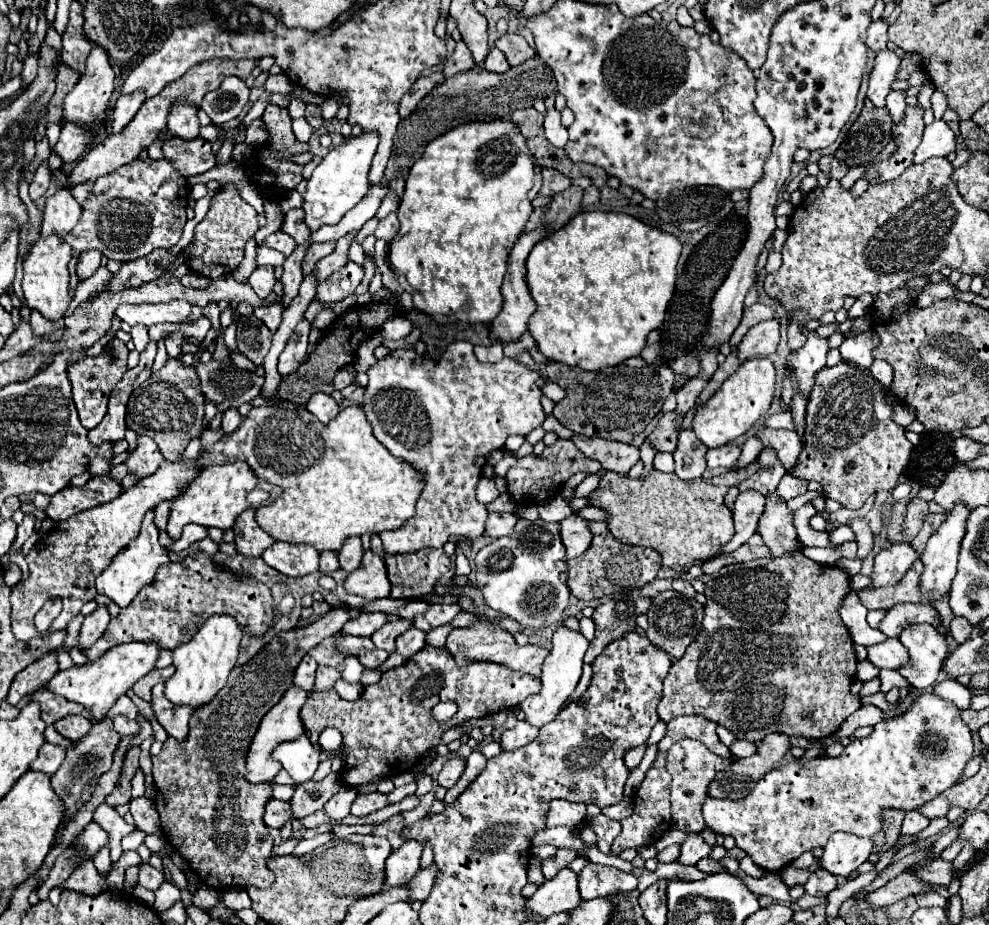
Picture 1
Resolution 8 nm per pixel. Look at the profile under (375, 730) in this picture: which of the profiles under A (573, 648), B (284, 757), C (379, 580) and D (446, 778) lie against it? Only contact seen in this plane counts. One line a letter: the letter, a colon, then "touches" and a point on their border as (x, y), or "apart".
A: touches (532, 693)
B: touches (310, 742)
C: apart
D: apart

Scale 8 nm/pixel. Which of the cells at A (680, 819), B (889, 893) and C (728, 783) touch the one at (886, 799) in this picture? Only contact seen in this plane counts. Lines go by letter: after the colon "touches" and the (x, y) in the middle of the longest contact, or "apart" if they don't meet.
A: touches (702, 812)
B: apart
C: touches (749, 791)

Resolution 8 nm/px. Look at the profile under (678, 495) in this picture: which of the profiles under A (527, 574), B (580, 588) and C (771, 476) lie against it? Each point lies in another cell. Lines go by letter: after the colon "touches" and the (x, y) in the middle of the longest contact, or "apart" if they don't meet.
A: apart
B: touches (634, 545)
C: touches (752, 474)

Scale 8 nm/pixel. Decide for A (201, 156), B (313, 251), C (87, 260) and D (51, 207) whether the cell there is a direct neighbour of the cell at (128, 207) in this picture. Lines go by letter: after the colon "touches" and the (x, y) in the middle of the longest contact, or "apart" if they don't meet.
A: touches (175, 168)
B: apart
C: touches (93, 249)
D: touches (76, 223)

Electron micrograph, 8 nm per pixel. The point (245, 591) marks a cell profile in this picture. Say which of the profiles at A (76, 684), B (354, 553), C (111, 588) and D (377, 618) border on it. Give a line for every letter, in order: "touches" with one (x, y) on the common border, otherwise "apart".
A: touches (126, 642)
B: apart
C: touches (145, 585)
D: apart

